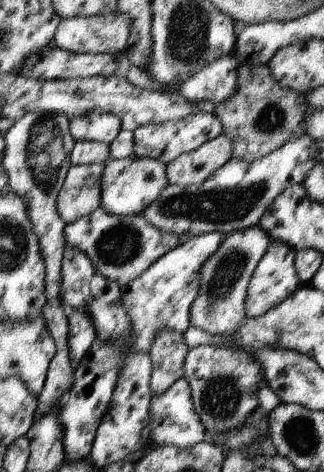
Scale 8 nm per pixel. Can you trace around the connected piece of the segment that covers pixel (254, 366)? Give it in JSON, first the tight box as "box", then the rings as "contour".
{"box":[184,345,262,432],"contour":[[[199,345],[190,349],[185,360],[184,378],[192,387],[193,405],[201,418],[205,432],[228,432],[238,428],[260,409],[258,382],[262,379],[262,362],[250,351],[232,350],[216,345]]]}

